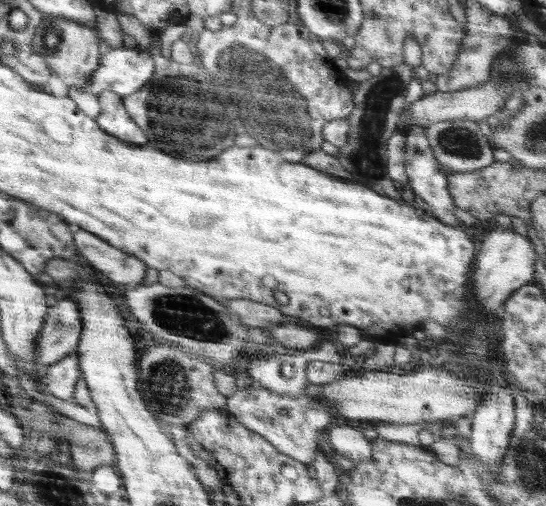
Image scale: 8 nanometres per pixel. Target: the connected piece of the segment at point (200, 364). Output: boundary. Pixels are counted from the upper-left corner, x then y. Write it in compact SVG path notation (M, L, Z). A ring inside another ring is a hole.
M169 342L157 344L153 348L147 346L149 350L145 352L143 348L145 346L142 345L138 356L137 388L149 412L158 421L185 426L197 419L203 409L225 410L227 397L215 386L213 376L215 364L179 350Z

